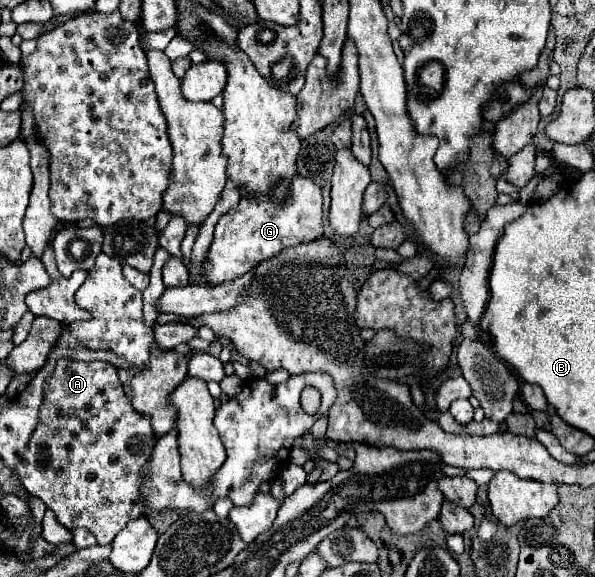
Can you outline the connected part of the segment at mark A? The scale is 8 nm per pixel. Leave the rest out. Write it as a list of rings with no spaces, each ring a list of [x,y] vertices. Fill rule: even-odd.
[[[58,360],[54,374],[46,382],[38,426],[30,436],[22,462],[16,466],[16,474],[32,496],[54,510],[62,526],[68,530],[88,528],[96,534],[98,544],[104,546],[110,544],[130,520],[142,516],[140,490],[142,482],[150,476],[144,474],[144,466],[152,458],[156,442],[158,438],[154,438],[154,432],[150,430],[150,418],[138,414],[134,406],[130,406],[130,398],[126,398],[112,364]]]

